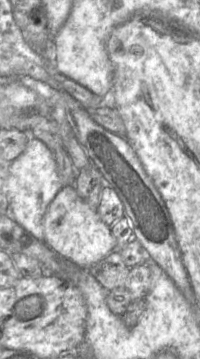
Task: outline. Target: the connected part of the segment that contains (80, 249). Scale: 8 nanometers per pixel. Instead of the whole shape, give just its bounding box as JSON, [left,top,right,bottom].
[43,185,118,269]

